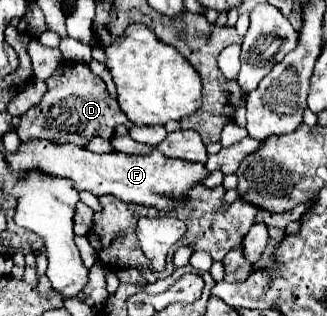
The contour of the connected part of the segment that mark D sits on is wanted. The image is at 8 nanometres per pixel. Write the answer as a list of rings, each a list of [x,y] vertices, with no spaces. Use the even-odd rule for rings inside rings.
[[[60,63],[60,67],[46,79],[48,91],[38,105],[30,107],[22,117],[16,133],[22,141],[48,139],[56,143],[76,143],[84,145],[92,137],[110,139],[114,135],[114,125],[128,121],[126,115],[118,111],[118,101],[110,97],[106,83],[94,75],[86,63]]]

